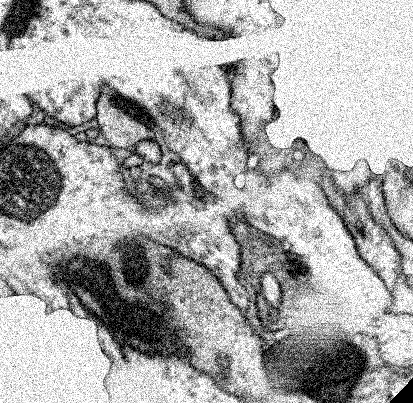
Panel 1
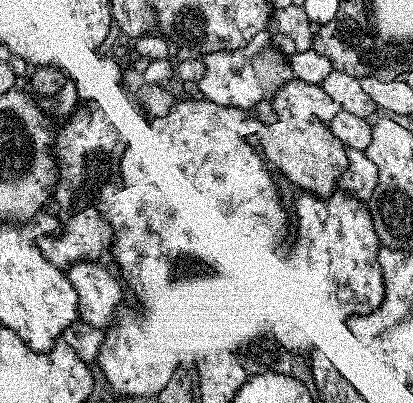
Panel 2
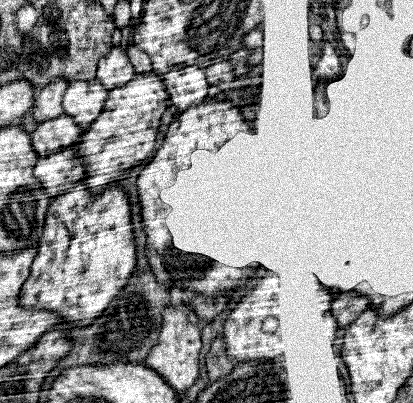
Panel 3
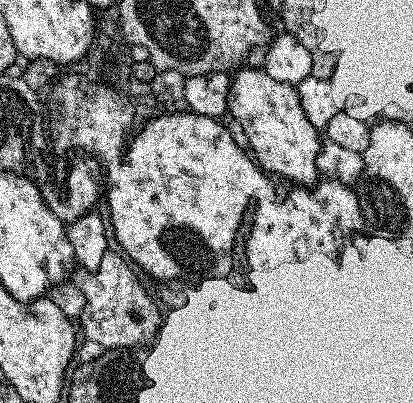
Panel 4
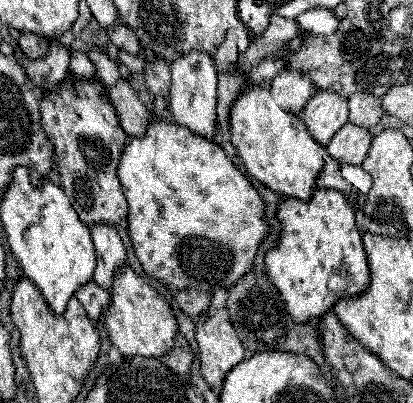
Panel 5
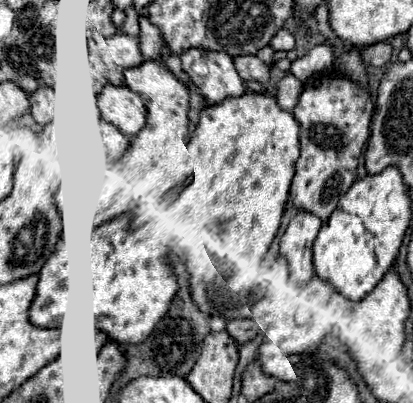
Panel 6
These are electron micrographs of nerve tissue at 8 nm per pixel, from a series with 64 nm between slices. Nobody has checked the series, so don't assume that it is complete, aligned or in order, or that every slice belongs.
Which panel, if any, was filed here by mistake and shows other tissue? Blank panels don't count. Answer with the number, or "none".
1

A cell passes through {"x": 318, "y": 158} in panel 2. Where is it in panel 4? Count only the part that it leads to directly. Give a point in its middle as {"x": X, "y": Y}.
{"x": 284, "y": 142}

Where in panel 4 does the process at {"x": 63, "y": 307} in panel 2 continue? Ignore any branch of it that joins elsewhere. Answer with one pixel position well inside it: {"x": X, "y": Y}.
{"x": 17, "y": 237}

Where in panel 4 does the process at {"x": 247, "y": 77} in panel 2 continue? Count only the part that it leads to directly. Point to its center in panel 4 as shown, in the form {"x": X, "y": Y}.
{"x": 206, "y": 95}

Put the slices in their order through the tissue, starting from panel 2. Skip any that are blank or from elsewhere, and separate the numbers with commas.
2, 5, 6, 3, 4

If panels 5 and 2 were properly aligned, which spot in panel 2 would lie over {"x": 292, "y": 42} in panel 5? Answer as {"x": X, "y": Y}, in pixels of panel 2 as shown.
{"x": 306, "y": 25}

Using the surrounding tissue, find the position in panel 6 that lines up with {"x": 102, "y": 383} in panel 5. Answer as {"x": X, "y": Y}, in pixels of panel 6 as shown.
{"x": 330, "y": 383}

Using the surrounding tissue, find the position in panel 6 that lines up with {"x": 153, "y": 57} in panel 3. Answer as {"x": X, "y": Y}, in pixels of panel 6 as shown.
{"x": 170, "y": 34}

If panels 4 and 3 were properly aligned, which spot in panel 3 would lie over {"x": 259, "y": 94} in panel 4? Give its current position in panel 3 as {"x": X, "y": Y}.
{"x": 146, "y": 91}

